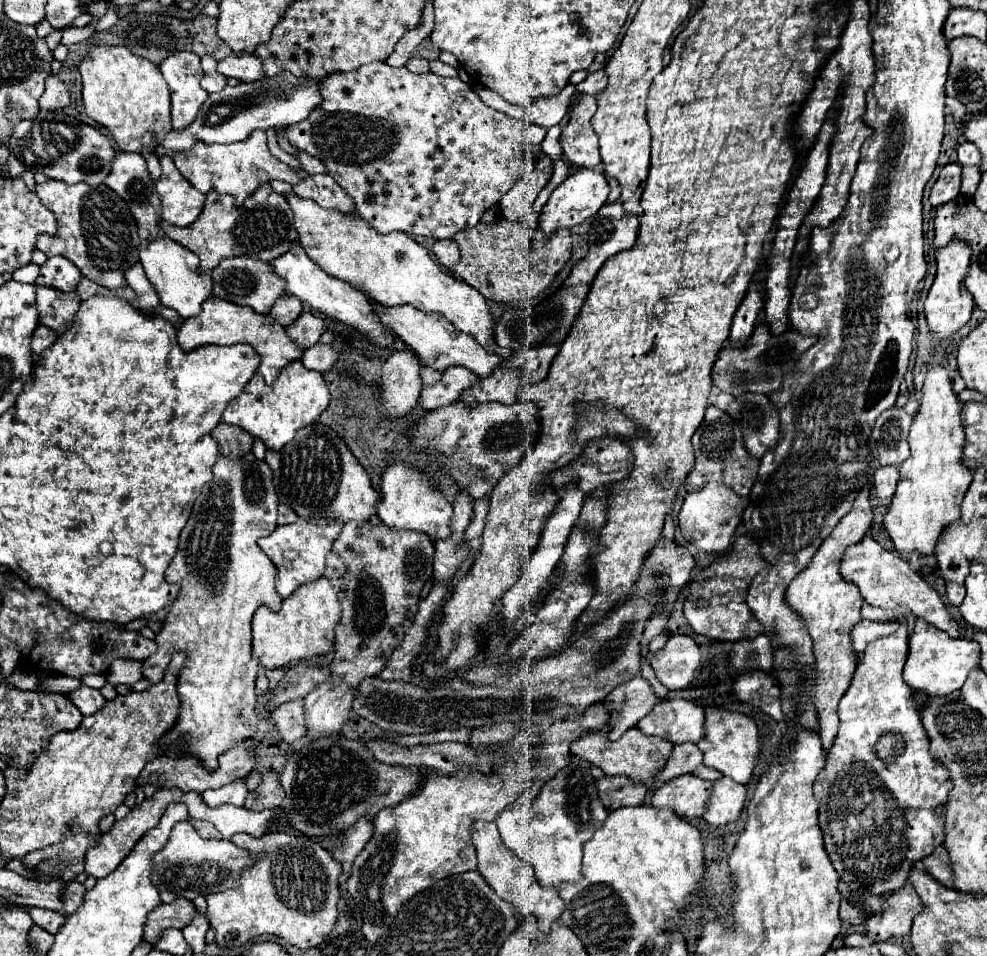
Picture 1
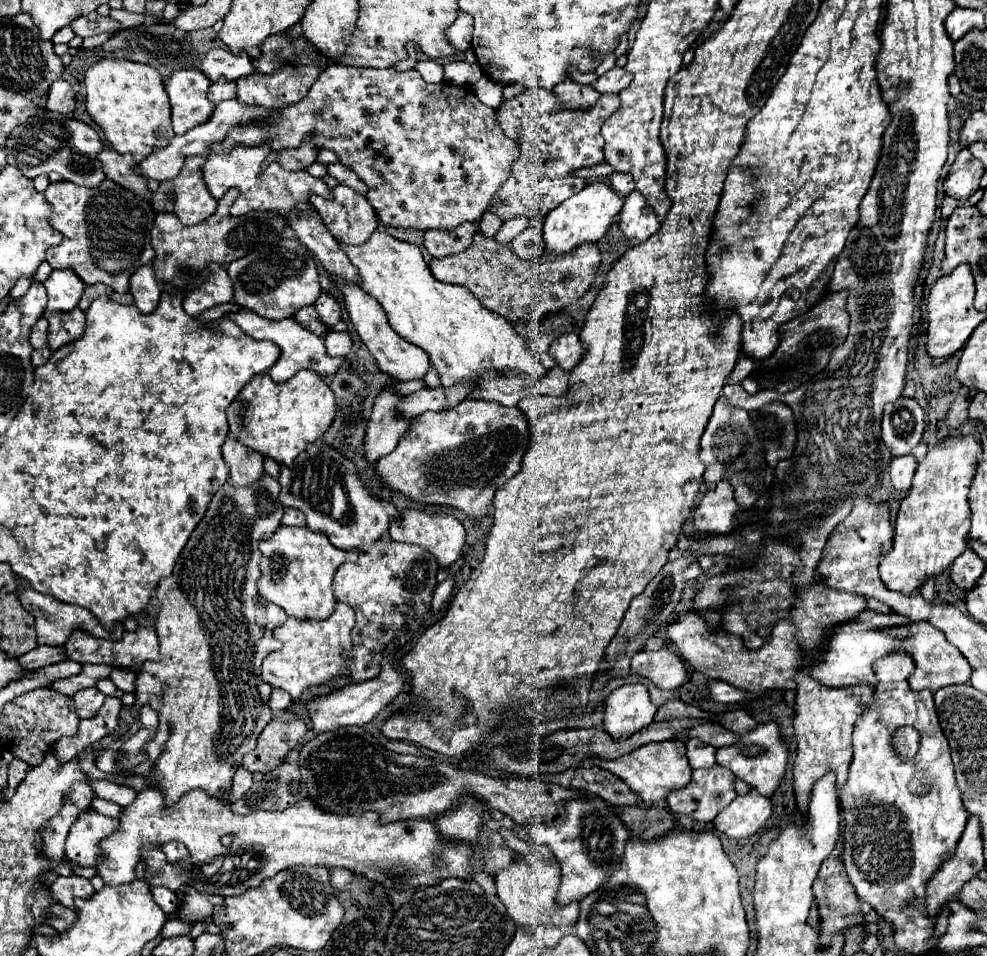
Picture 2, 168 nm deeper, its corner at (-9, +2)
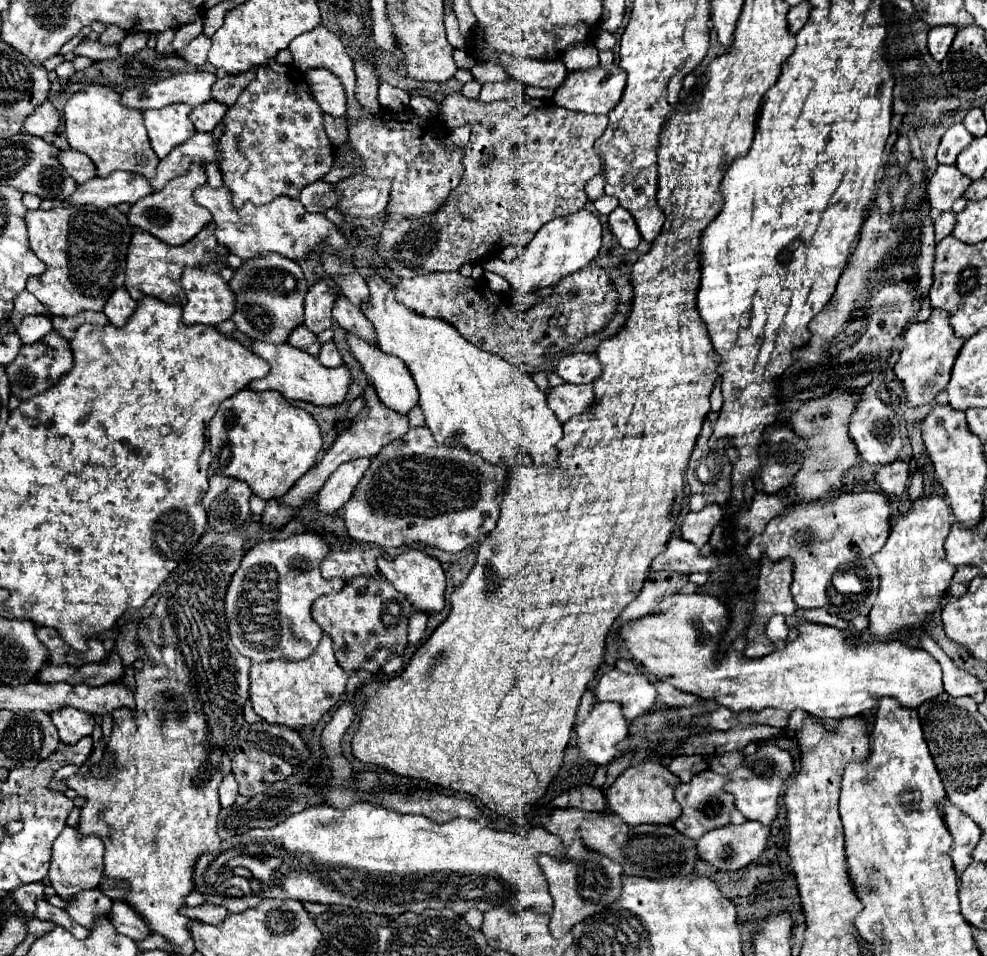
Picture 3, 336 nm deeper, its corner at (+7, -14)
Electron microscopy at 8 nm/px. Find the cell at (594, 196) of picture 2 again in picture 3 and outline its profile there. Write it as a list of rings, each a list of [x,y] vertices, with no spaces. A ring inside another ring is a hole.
[[[582,210],[564,218],[554,218],[548,224],[544,224],[536,232],[534,240],[524,248],[524,252],[514,262],[502,262],[500,258],[492,258],[482,266],[484,270],[492,270],[500,274],[514,292],[530,294],[532,290],[554,286],[564,276],[590,264],[596,258],[600,244],[602,244],[602,224],[598,216],[588,210]]]

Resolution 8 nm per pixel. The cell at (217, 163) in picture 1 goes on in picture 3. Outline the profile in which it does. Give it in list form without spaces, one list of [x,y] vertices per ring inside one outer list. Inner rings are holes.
[[[202,186],[194,192],[194,202],[210,210],[210,214],[214,216],[214,224],[216,224],[214,236],[218,244],[226,246],[242,262],[266,256],[270,252],[290,258],[294,262],[300,262],[300,260],[306,260],[310,252],[318,252],[324,246],[336,252],[342,252],[346,248],[344,234],[324,214],[306,212],[300,200],[290,200],[286,196],[280,196],[264,206],[234,208],[232,194],[226,186],[216,188],[216,190],[210,186]]]

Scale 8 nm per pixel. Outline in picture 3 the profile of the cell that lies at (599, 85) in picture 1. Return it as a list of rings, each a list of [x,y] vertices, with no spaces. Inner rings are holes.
[[[612,64],[610,68],[596,66],[592,70],[568,72],[566,80],[554,92],[554,102],[558,106],[566,108],[566,110],[590,112],[590,114],[608,114],[620,102],[620,96],[624,92],[624,86],[626,86],[626,72],[618,64]]]

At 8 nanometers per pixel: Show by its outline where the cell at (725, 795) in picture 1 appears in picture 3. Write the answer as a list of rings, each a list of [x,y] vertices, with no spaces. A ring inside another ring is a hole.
[[[752,820],[742,826],[714,828],[698,840],[698,854],[716,870],[740,870],[760,858],[768,836],[770,828]]]

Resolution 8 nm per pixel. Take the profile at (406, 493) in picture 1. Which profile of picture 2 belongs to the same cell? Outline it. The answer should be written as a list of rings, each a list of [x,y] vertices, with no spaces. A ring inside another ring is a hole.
[[[406,508],[404,514],[400,516],[400,520],[392,522],[388,532],[390,532],[392,540],[424,546],[428,552],[432,552],[438,558],[440,566],[450,566],[452,562],[456,562],[460,558],[462,548],[464,548],[464,534],[466,534],[462,522],[456,516],[444,514],[444,512],[426,514],[424,510],[418,510],[418,508]]]

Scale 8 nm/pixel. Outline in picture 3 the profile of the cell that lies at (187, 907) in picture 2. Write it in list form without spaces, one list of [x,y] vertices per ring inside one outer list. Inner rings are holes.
[[[202,904],[202,906],[196,906],[196,908],[182,908],[180,914],[188,916],[190,920],[198,920],[198,922],[206,922],[206,924],[220,924],[228,912],[216,904]]]

